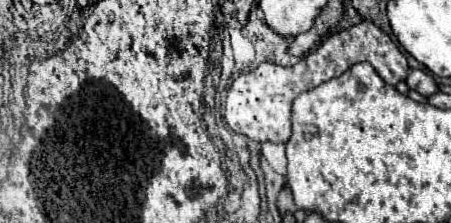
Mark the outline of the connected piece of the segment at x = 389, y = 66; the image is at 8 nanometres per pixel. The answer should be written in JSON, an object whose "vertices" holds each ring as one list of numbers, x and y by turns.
{"vertices":[[359,22,347,30,327,34,319,48,311,50,311,54,303,56,295,66,285,68,273,62,261,62,257,68,241,72,227,90,225,122,233,132,245,134,255,142,285,144,291,136,291,102,301,92,307,92,321,82,343,74,357,62,369,62,375,72,391,86,405,80,409,70,405,56,387,34,383,34,373,22]]}

